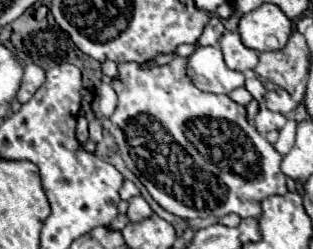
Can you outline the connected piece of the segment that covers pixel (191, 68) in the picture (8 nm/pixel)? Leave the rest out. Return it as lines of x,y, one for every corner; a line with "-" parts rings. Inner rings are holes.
196,46
186,58
186,72
196,88
212,94
228,94
234,88
244,86
244,74
230,70
222,60
218,46

